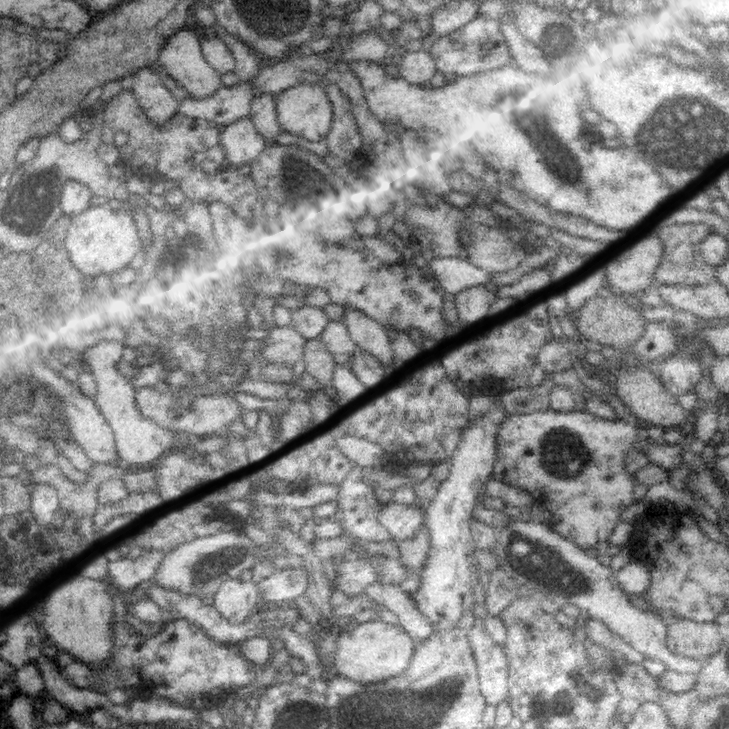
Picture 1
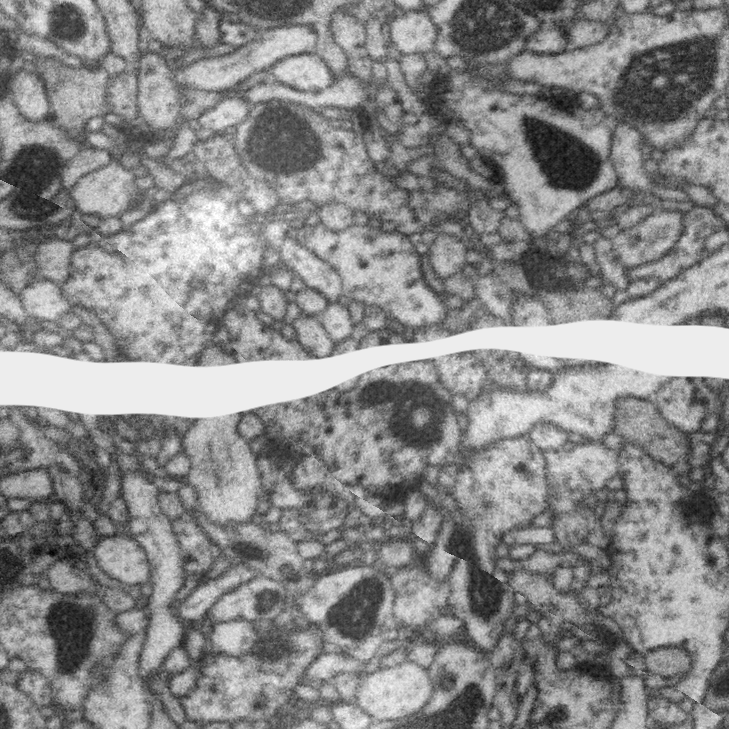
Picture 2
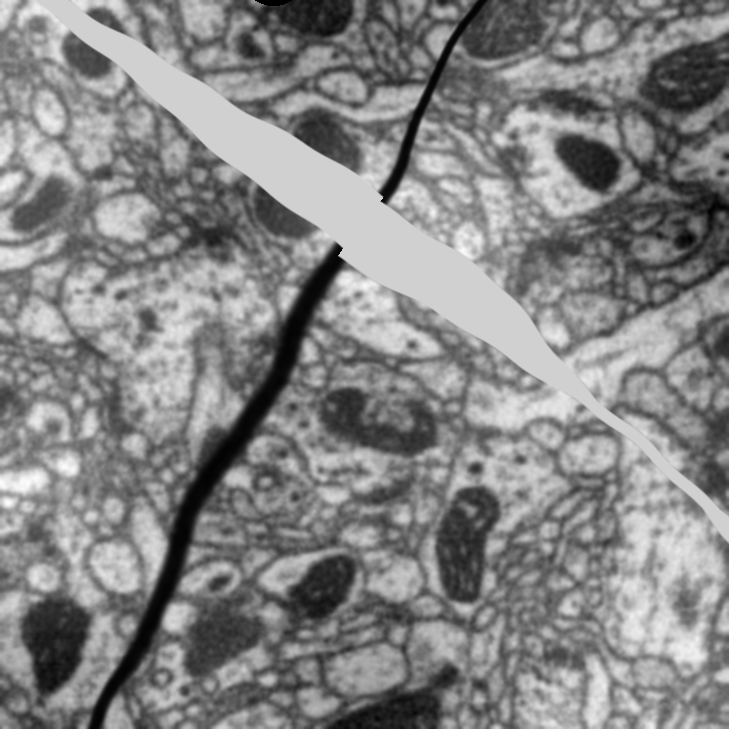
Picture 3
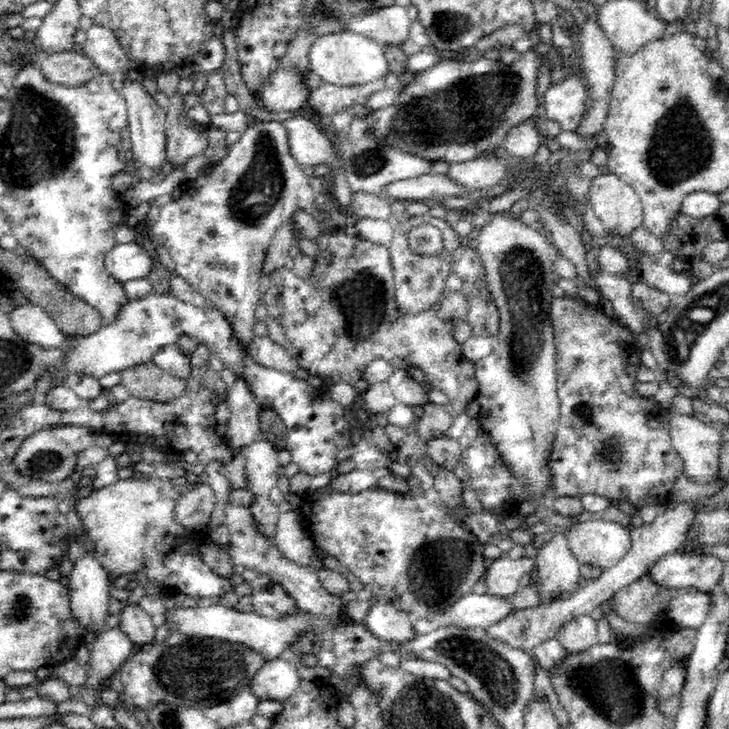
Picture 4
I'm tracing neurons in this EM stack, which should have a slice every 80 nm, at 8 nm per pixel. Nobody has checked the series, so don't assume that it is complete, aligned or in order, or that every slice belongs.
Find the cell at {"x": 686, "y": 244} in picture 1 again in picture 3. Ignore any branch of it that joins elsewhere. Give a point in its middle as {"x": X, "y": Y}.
{"x": 726, "y": 224}

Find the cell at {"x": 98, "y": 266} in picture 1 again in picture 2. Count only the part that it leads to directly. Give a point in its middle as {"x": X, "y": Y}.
{"x": 105, "y": 193}

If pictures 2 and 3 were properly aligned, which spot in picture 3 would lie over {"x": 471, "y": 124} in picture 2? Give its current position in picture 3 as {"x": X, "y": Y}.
{"x": 483, "y": 122}

